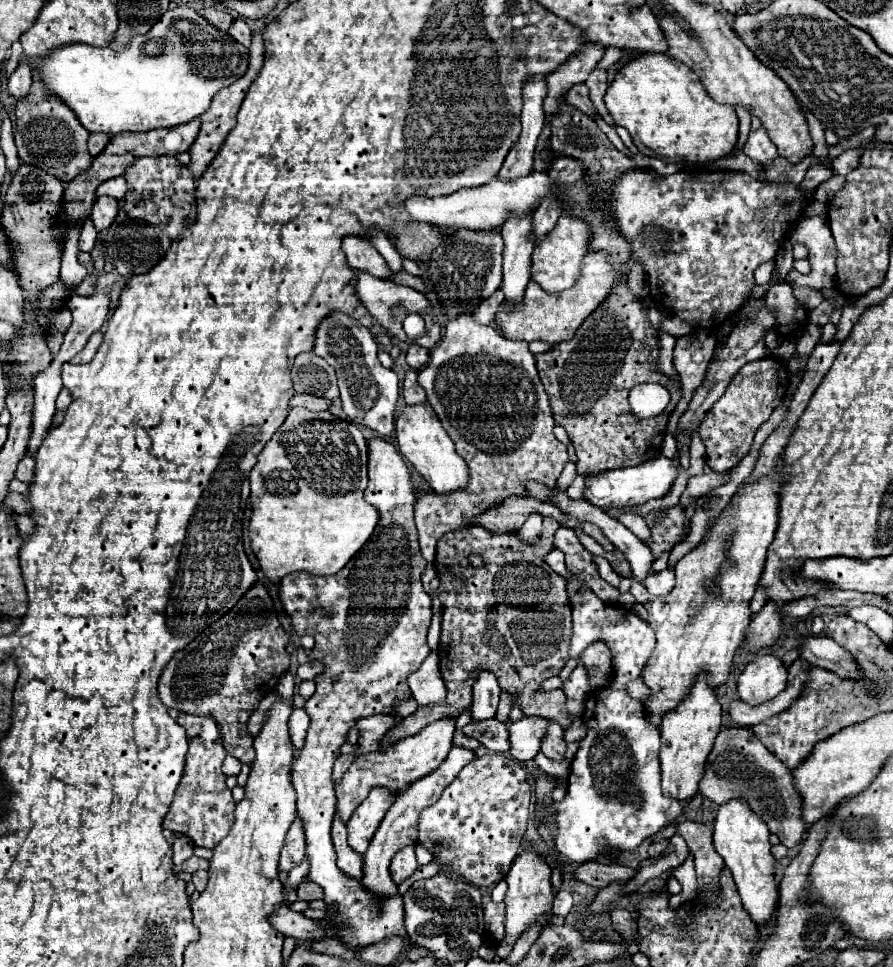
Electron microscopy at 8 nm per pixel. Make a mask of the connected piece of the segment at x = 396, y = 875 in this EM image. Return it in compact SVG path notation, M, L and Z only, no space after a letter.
M408 844L404 848L400 848L392 862L390 862L390 874L392 874L392 880L396 884L404 882L408 876L412 876L412 872L418 868L416 864L416 856L414 856L414 844Z

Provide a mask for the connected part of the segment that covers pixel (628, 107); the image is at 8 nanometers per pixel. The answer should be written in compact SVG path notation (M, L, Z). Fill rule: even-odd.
M640 54L628 62L614 76L604 102L614 124L624 126L630 132L636 148L642 154L660 158L664 162L712 162L730 154L738 142L738 116L734 108L714 102L700 84L700 78L686 64L676 62L666 54Z

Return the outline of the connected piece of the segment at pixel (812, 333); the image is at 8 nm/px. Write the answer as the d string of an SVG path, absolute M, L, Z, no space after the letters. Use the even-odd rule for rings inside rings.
M808 326L806 332L804 332L804 336L796 344L796 354L810 354L814 350L814 346L818 344L820 332L822 330L818 326Z

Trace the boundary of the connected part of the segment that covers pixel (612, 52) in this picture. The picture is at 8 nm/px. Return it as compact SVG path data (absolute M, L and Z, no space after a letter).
M612 46L612 48L606 48L606 54L604 54L604 58L598 62L598 68L608 70L608 68L620 58L620 54L622 54L622 52L620 52L618 48L614 48L614 46Z

